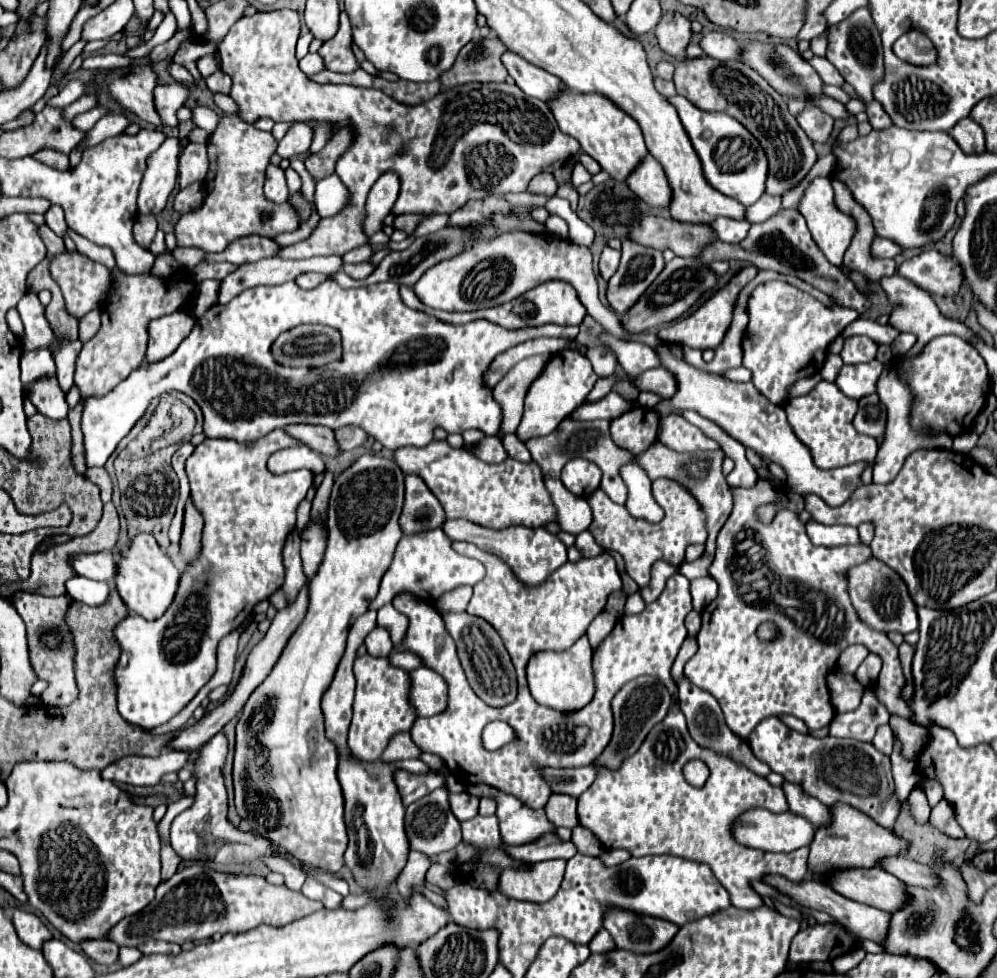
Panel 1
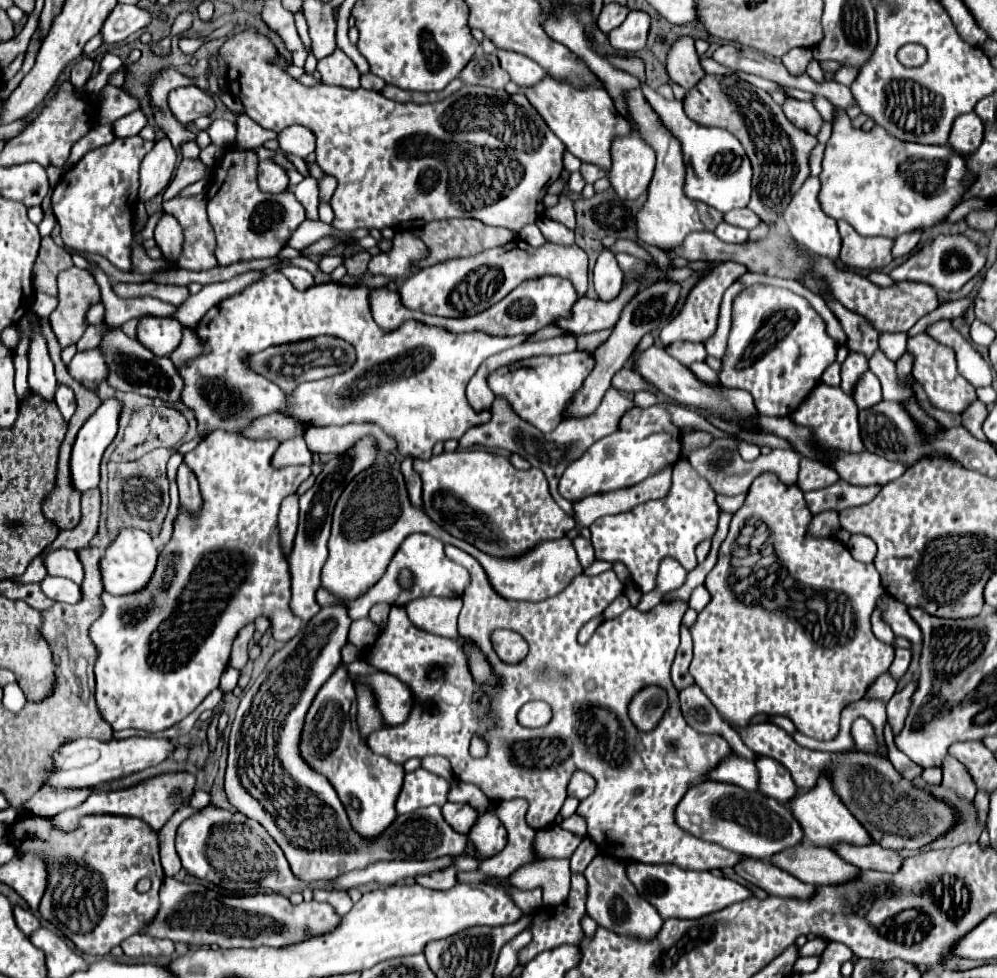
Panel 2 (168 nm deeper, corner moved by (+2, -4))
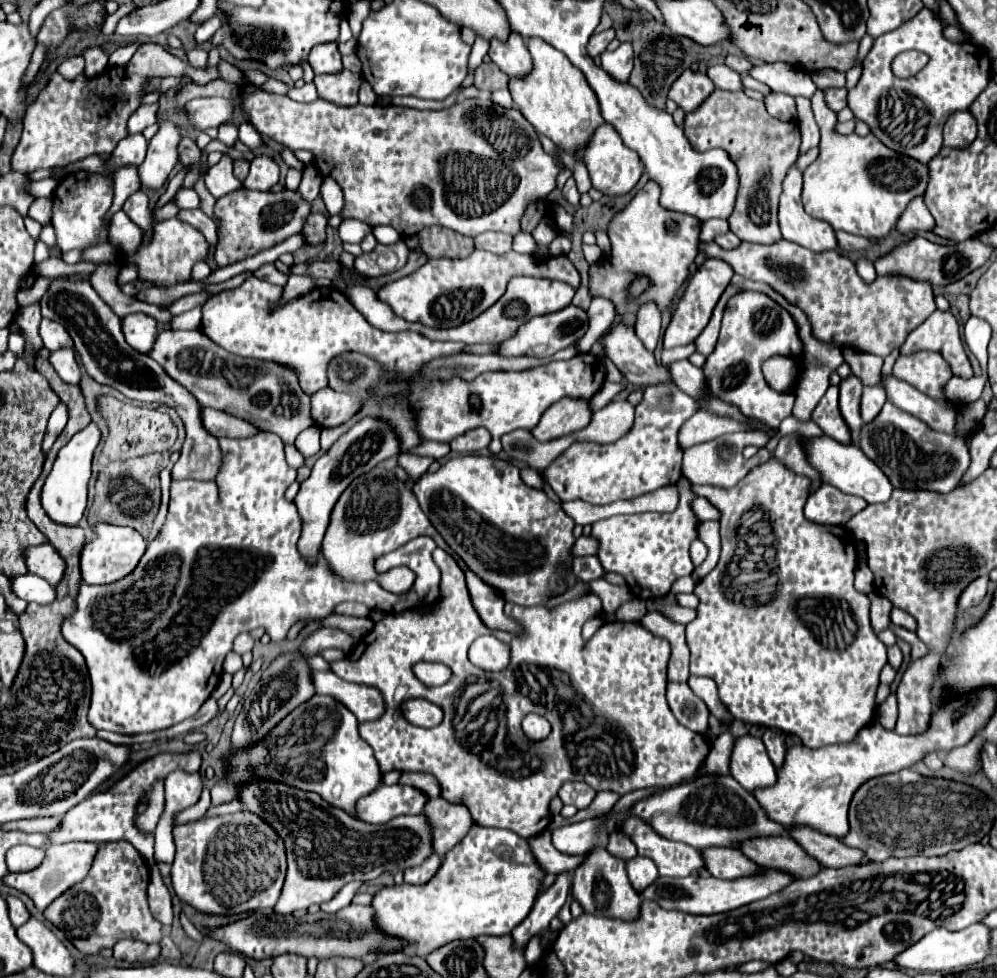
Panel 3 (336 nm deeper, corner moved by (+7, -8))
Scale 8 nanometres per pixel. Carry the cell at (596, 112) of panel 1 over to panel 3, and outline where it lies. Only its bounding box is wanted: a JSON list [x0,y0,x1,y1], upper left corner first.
[508,39,604,153]

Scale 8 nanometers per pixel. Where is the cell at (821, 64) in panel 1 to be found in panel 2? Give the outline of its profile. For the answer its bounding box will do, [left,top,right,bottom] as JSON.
[833,67,857,85]

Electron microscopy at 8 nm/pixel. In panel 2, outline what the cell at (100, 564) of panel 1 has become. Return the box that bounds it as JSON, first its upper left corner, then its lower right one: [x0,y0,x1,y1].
[45,549,83,583]

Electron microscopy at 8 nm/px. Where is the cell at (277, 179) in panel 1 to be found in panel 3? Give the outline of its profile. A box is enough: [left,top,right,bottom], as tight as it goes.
[242,155,278,191]

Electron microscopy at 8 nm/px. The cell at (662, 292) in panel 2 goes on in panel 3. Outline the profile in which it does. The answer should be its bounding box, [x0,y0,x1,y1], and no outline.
[530,399,590,443]

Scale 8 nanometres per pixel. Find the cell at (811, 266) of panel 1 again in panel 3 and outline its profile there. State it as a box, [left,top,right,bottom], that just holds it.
[842,349,882,385]

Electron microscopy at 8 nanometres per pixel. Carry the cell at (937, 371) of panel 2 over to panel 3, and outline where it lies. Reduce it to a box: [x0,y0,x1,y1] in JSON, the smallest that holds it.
[892,351,952,399]

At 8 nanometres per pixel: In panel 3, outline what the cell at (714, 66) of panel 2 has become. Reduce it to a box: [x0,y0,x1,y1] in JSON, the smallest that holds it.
[708,65,742,91]

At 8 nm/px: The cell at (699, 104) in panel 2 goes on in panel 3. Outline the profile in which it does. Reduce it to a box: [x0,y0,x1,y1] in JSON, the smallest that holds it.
[684,89,800,243]

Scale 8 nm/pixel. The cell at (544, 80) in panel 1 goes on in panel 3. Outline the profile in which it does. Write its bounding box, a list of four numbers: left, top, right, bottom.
[490,31,532,77]

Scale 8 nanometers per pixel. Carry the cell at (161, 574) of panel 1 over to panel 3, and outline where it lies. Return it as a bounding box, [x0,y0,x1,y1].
[80,523,146,585]

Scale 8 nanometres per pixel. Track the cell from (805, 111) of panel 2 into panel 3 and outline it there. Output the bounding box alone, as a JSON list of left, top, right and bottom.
[764,93,796,121]

